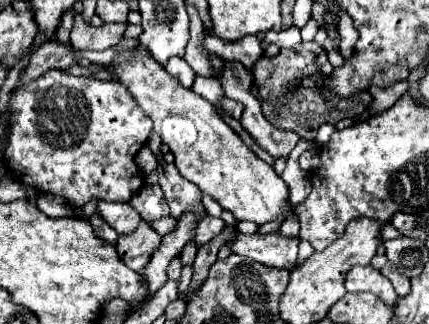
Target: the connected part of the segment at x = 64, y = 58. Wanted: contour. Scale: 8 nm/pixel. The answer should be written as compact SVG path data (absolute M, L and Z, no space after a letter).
M50 40L50 42L40 44L38 48L32 50L30 62L20 72L18 84L24 84L24 80L36 80L36 76L42 76L44 72L48 72L52 68L64 70L64 68L70 68L72 64L76 64L72 46L70 44L60 44L56 40Z

